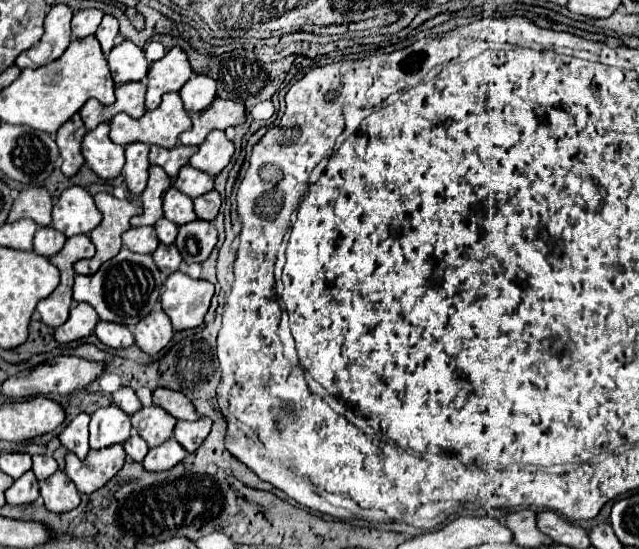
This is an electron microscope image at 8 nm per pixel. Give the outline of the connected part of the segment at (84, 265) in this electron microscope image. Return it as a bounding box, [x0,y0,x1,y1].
[75,192,141,274]

